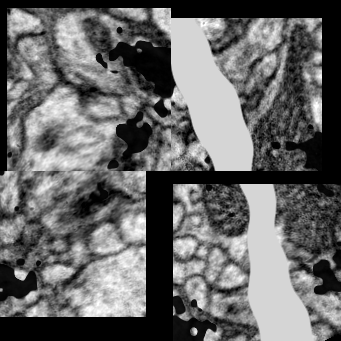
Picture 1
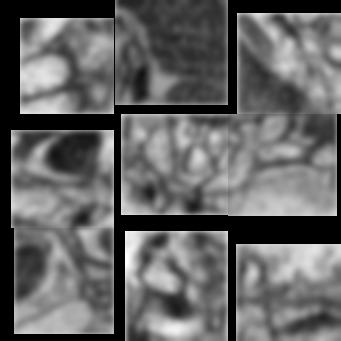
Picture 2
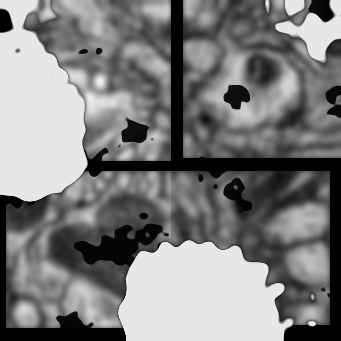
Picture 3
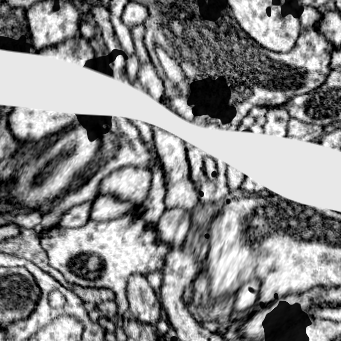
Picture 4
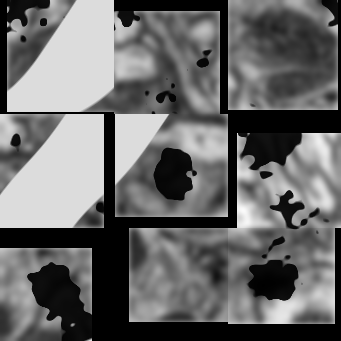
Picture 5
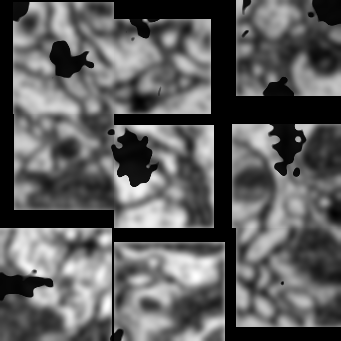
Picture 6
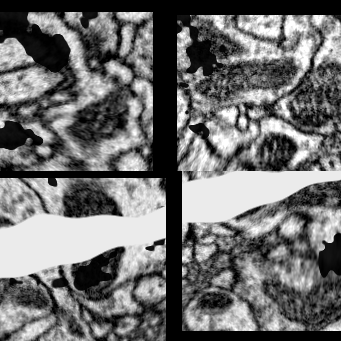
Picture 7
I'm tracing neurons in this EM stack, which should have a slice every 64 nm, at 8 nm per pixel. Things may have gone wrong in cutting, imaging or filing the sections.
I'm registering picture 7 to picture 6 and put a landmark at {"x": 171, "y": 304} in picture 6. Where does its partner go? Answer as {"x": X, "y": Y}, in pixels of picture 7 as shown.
{"x": 299, "y": 301}

